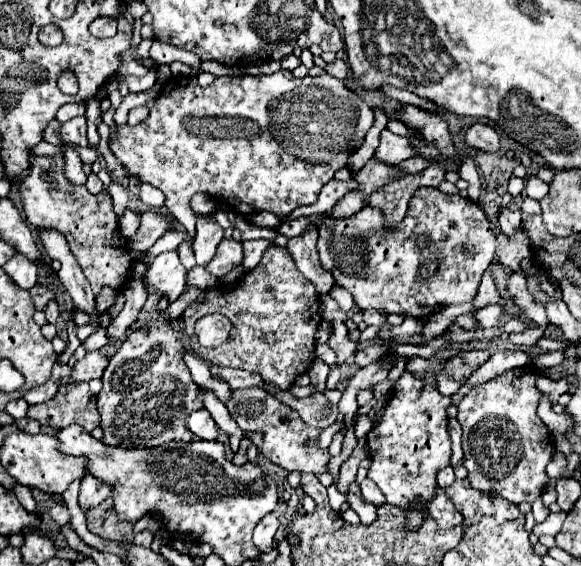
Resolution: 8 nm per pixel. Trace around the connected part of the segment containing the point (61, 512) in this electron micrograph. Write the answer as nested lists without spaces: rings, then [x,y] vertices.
[[[55,504],[53,508],[49,508],[49,516],[59,524],[59,526],[63,526],[63,524],[67,524],[71,518],[69,518],[69,510],[67,510],[67,506],[65,504]]]

